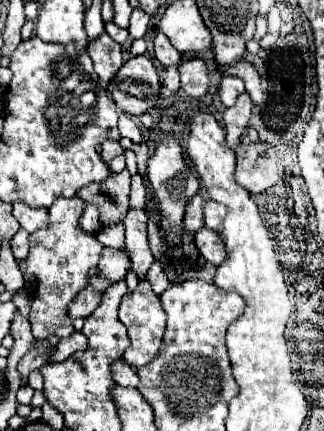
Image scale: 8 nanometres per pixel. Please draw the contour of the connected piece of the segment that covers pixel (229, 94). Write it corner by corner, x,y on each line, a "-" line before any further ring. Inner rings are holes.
224,76
222,78
218,94
220,94
220,100
226,108
234,106
238,94
242,94
242,92
244,92
244,80
242,78
238,78
238,76

